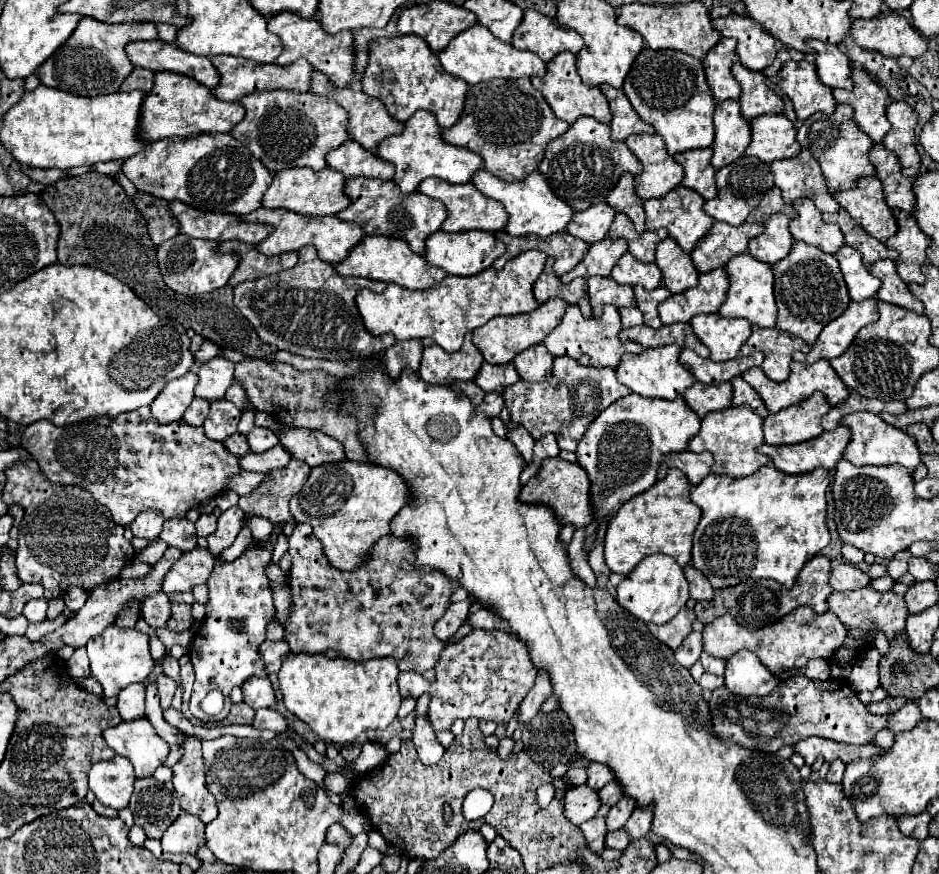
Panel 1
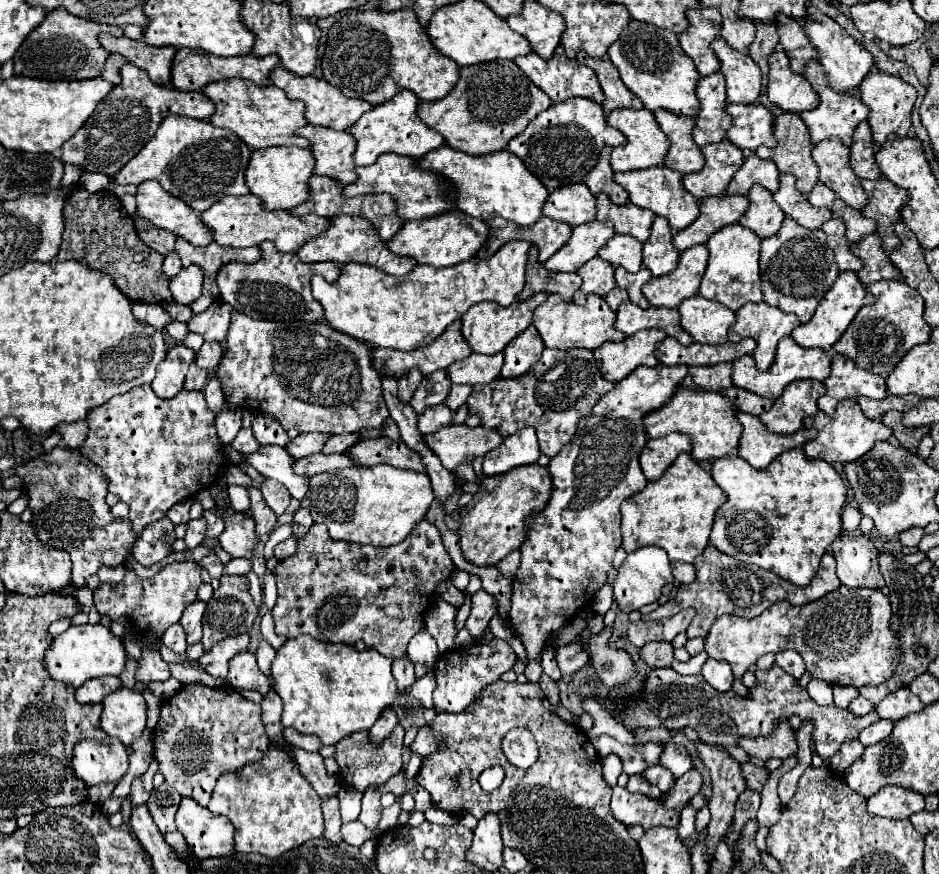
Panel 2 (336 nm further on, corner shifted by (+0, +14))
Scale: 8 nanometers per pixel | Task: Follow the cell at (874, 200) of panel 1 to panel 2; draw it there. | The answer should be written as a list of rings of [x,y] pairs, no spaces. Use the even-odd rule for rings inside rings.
[[[833,138],[823,140],[815,144],[811,156],[819,166],[819,180],[825,186],[855,210],[863,210],[863,206],[867,206],[867,194],[851,168],[851,154],[845,144],[839,144],[839,140]]]

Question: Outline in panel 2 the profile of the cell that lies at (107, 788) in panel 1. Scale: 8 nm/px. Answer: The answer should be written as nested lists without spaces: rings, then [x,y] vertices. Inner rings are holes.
[[[119,738],[103,740],[81,740],[73,750],[73,770],[87,784],[121,782],[129,768],[127,746]]]

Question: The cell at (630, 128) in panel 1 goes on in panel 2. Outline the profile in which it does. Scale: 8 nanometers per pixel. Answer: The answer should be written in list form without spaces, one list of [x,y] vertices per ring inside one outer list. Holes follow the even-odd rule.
[[[577,54],[577,62],[595,70],[599,84],[605,92],[605,102],[603,102],[605,112],[613,112],[617,108],[635,108],[635,110],[643,108],[643,102],[623,84],[617,68],[607,56],[601,60],[595,60],[587,54]]]

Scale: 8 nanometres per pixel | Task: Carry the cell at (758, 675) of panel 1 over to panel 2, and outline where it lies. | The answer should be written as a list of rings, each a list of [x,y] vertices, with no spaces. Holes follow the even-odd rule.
[[[707,658],[707,662],[703,664],[703,670],[701,670],[703,678],[719,692],[727,692],[731,690],[733,686],[733,672],[731,672],[731,664],[727,664],[725,660],[713,660],[713,658]]]

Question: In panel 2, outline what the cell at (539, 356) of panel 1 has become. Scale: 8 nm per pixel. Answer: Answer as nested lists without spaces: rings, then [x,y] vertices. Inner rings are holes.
[[[529,326],[525,332],[521,332],[519,338],[515,338],[505,350],[505,364],[501,368],[503,378],[517,378],[521,374],[527,374],[531,366],[539,360],[545,344],[537,332],[535,326]]]

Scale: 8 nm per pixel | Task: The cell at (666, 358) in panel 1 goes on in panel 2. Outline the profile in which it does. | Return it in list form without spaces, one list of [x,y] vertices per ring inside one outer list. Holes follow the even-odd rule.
[[[641,330],[627,336],[623,342],[605,342],[593,354],[601,368],[603,378],[619,382],[629,376],[637,366],[657,366],[657,344],[667,338],[663,330]]]

